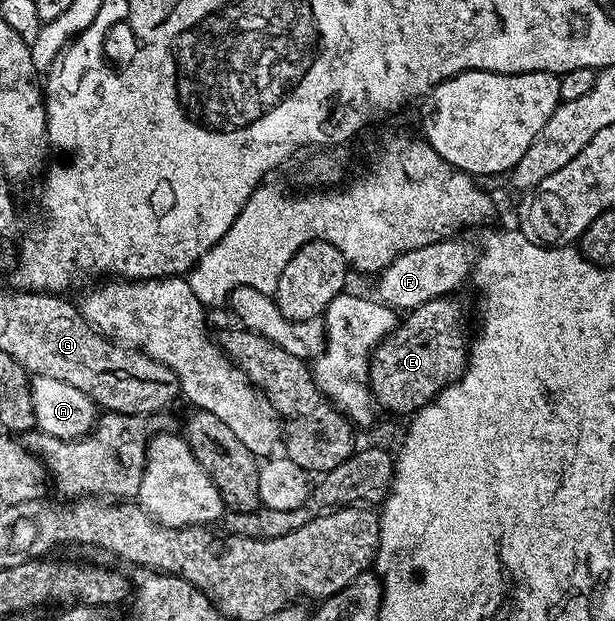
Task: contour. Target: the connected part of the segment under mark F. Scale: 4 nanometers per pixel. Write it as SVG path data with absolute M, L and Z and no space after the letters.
M448 237L437 243L430 243L407 251L378 272L379 292L377 298L386 307L395 308L396 312L406 313L416 307L425 305L431 299L442 299L450 296L463 281L471 274L473 266L472 252L463 251L454 238Z

